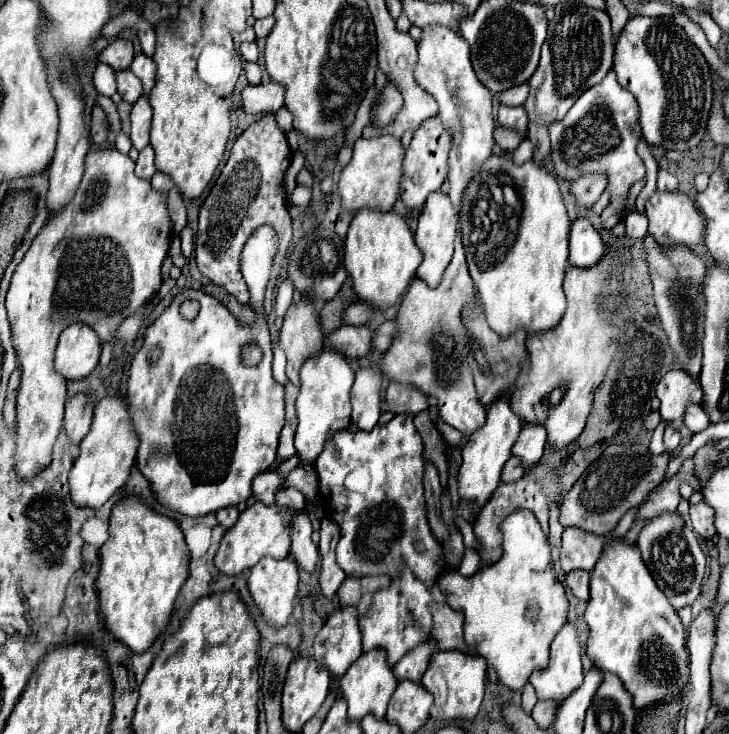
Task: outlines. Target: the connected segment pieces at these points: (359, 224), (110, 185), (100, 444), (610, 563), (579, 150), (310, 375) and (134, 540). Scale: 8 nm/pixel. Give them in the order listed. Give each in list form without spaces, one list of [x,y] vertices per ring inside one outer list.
[[[361,209],[353,215],[347,241],[345,241],[345,269],[353,281],[357,297],[377,309],[387,309],[405,293],[409,283],[415,279],[421,263],[421,251],[415,245],[413,233],[409,231],[403,217],[397,213],[379,213],[375,209]]]
[[[99,149],[99,151],[89,151],[85,157],[85,175],[83,181],[77,189],[77,199],[73,197],[73,201],[61,211],[51,215],[49,223],[39,231],[39,235],[35,237],[31,249],[27,251],[27,255],[23,257],[23,261],[19,263],[19,267],[15,269],[15,275],[11,279],[11,287],[7,293],[7,313],[9,313],[9,323],[11,323],[11,331],[13,331],[13,345],[19,357],[19,365],[21,365],[21,387],[19,387],[19,395],[17,395],[17,451],[15,451],[15,467],[17,467],[17,475],[25,481],[33,479],[39,471],[43,471],[49,463],[51,463],[51,451],[53,445],[57,441],[57,435],[61,431],[61,423],[63,423],[63,411],[65,411],[65,399],[67,399],[67,381],[57,375],[53,371],[53,353],[55,353],[55,345],[57,339],[61,335],[61,331],[71,325],[73,321],[77,323],[85,323],[89,327],[95,329],[95,333],[99,335],[101,343],[115,343],[115,331],[117,327],[129,317],[133,315],[137,309],[145,307],[159,291],[161,287],[161,263],[167,255],[169,249],[169,241],[171,241],[173,229],[169,223],[169,213],[167,213],[167,195],[161,191],[155,191],[151,187],[151,183],[147,179],[141,179],[135,175],[135,161],[129,155],[123,155],[117,149]]]
[[[105,397],[95,405],[93,423],[89,433],[81,441],[81,453],[73,463],[69,473],[69,489],[71,501],[75,507],[91,507],[99,509],[107,503],[107,499],[119,491],[127,479],[131,465],[135,461],[139,447],[139,439],[129,421],[127,401],[121,397]]]
[[[609,541],[605,545],[605,551],[591,571],[591,599],[585,611],[585,621],[589,625],[589,659],[599,669],[619,675],[625,689],[633,697],[635,711],[655,707],[659,703],[669,703],[671,699],[681,699],[683,691],[689,689],[691,671],[687,655],[687,629],[683,627],[673,605],[667,601],[665,593],[655,585],[637,545],[627,545],[623,541]]]
[[[609,71],[601,83],[589,87],[573,103],[561,121],[549,125],[553,169],[567,181],[591,171],[605,173],[609,181],[607,189],[611,191],[611,205],[623,209],[629,187],[645,177],[645,163],[637,155],[639,129],[639,107],[635,97],[617,83],[615,71]]]
[[[323,349],[319,357],[311,357],[301,367],[301,393],[297,397],[297,433],[295,449],[299,465],[315,465],[317,457],[323,453],[323,447],[333,439],[337,431],[347,429],[351,421],[351,399],[349,391],[353,385],[355,373],[347,365],[345,357],[337,351]]]
[[[127,497],[113,507],[109,539],[101,547],[97,595],[107,631],[131,651],[147,651],[169,625],[175,599],[189,575],[187,559],[185,537],[173,519],[155,513],[137,497]]]

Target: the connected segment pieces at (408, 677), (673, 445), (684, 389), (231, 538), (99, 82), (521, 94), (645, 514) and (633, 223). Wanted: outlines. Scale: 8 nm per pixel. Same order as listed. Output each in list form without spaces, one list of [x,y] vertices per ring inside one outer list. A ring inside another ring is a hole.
[[[419,643],[415,645],[411,651],[407,651],[407,655],[393,665],[393,673],[399,681],[413,681],[413,683],[421,683],[421,677],[429,665],[429,657],[433,653],[433,643]]]
[[[667,425],[667,429],[665,429],[665,449],[667,449],[669,453],[673,453],[673,451],[677,449],[679,441],[681,441],[681,433],[679,433],[677,429],[673,429],[673,427]]]
[[[679,363],[671,367],[669,373],[661,377],[657,383],[657,397],[661,401],[661,417],[663,421],[677,421],[683,419],[683,411],[687,403],[701,403],[701,393],[699,391],[699,381],[689,377]]]
[[[259,501],[253,503],[239,515],[239,521],[223,535],[215,555],[215,567],[225,575],[239,575],[251,569],[267,555],[275,559],[287,557],[291,547],[291,517],[293,517],[293,509],[289,507],[265,505]]]
[[[99,63],[97,69],[95,69],[95,87],[99,91],[99,95],[105,95],[105,97],[111,97],[115,91],[117,91],[117,85],[115,85],[115,71],[105,65],[105,63]]]
[[[523,83],[519,87],[511,87],[509,91],[501,91],[497,95],[497,101],[503,105],[523,105],[527,95],[529,95],[529,85]]]
[[[671,477],[667,481],[663,481],[661,485],[657,485],[645,499],[645,503],[639,507],[639,511],[635,513],[635,521],[643,521],[653,517],[659,511],[673,511],[677,509],[679,501],[681,501],[681,493],[679,493],[679,485],[681,481],[677,477]]]
[[[631,211],[625,215],[625,229],[627,229],[627,235],[633,237],[633,239],[639,239],[639,237],[645,237],[647,235],[647,215],[639,213],[639,211]]]

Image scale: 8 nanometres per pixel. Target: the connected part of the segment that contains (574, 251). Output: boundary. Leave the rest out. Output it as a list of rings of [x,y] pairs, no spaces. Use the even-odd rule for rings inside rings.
[[[579,217],[571,225],[569,237],[569,261],[575,267],[593,267],[607,253],[607,243],[601,233],[589,223],[589,219]]]

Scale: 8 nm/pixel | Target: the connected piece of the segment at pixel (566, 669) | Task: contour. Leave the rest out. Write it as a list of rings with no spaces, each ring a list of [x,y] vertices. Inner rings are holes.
[[[565,623],[565,627],[555,635],[551,643],[549,667],[535,671],[529,679],[535,687],[537,699],[561,703],[583,683],[579,651],[577,629],[571,623]]]

